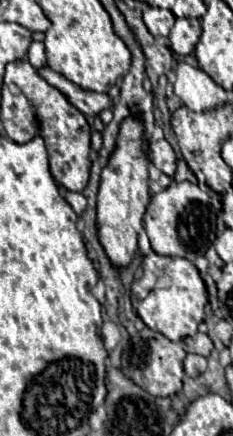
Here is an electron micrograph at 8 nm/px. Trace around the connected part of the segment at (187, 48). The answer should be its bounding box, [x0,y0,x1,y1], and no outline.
[170,19,202,55]

